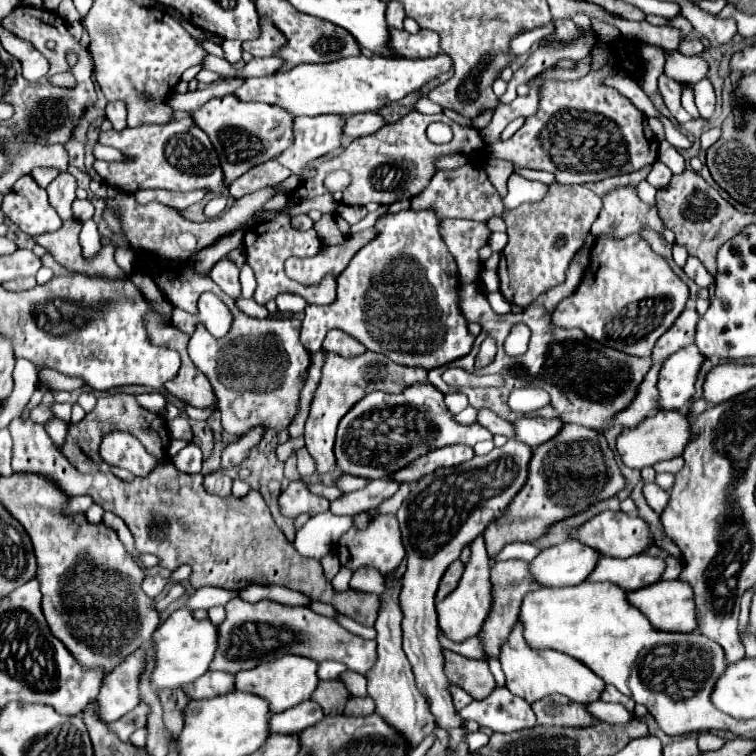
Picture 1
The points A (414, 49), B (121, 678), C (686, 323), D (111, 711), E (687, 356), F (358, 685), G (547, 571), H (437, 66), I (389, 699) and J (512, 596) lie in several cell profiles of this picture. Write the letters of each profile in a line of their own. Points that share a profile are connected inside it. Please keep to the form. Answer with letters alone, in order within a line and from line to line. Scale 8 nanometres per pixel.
A
B D
C
E
F
G
H
I
J

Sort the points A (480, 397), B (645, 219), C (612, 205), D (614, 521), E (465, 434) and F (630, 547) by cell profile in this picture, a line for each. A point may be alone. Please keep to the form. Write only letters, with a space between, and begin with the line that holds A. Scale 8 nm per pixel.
A
B C
D F
E

